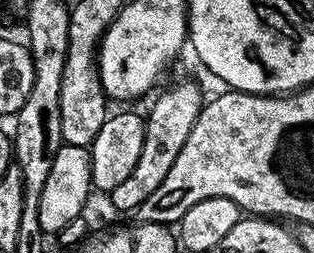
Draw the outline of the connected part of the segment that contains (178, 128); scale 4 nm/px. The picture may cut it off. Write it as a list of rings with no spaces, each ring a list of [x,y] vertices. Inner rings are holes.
[[[183,81],[172,89],[167,89],[151,105],[151,118],[145,121],[145,143],[141,147],[141,159],[137,159],[137,167],[133,167],[129,179],[117,183],[117,187],[109,190],[111,205],[115,209],[134,211],[169,175],[169,167],[173,167],[173,159],[177,159],[177,151],[185,145],[189,131],[193,131],[193,123],[197,123],[197,115],[203,110],[205,96],[191,81]]]

